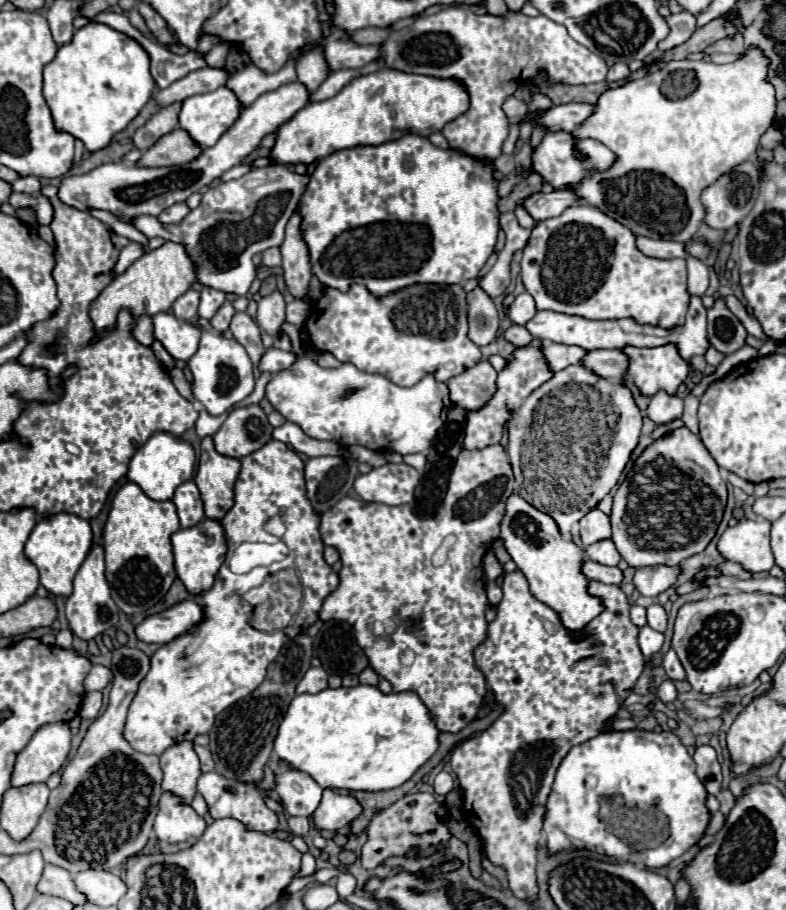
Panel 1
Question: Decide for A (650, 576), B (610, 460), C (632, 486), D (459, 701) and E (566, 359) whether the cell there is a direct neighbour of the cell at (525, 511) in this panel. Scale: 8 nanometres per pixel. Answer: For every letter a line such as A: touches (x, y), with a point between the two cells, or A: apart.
A: apart
B: touches (545, 514)
C: apart
D: touches (503, 514)
E: apart

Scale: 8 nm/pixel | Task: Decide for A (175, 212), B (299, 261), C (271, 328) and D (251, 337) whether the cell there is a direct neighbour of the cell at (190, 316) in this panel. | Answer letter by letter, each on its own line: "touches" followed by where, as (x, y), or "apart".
A: apart
B: apart
C: apart
D: apart

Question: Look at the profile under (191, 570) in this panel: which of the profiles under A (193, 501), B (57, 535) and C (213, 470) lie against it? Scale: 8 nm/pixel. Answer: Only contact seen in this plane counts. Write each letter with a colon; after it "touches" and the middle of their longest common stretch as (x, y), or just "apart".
A: touches (193, 525)
B: apart
C: touches (212, 519)

